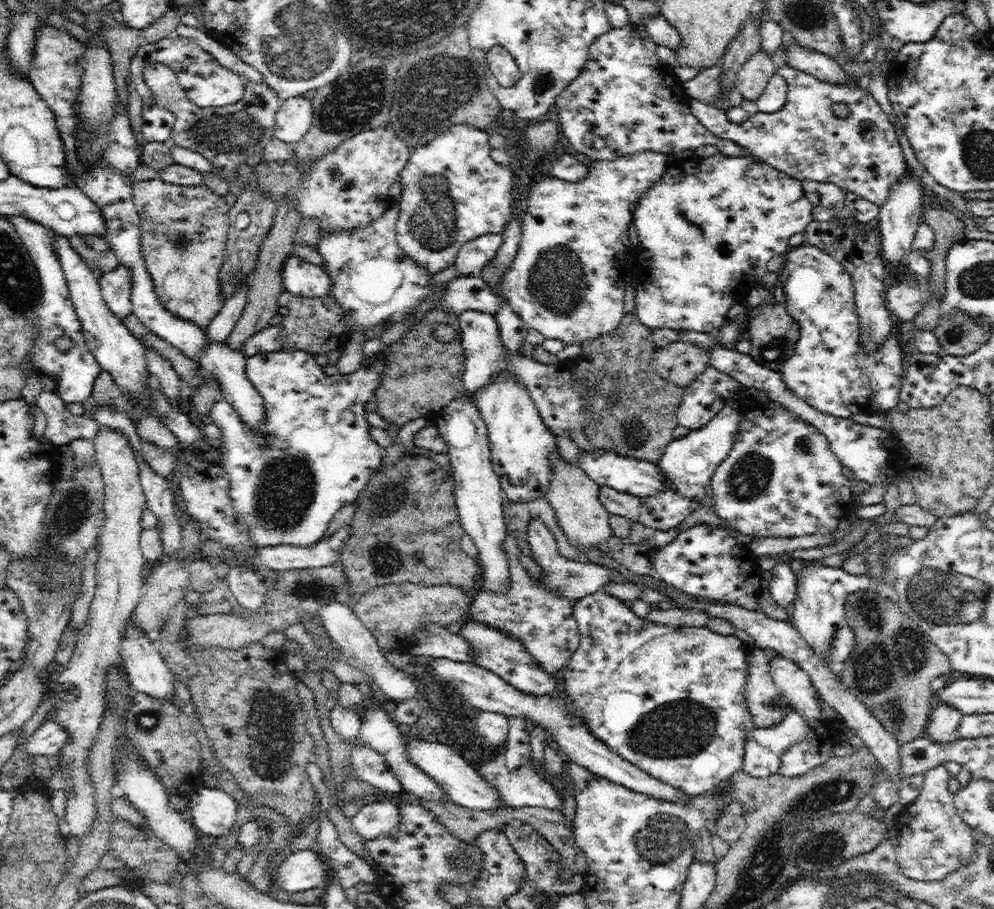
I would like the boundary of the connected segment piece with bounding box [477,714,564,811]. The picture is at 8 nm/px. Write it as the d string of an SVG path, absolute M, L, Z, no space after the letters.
M507 716L509 739L501 753L486 758L477 772L484 780L490 782L501 794L505 807L542 807L550 810L561 811L564 805L563 794L547 783L532 767L532 748L530 747L530 735L526 730L526 721L519 716Z

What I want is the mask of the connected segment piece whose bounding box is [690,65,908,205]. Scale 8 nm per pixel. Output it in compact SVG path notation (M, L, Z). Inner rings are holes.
M784 65L777 70L788 83L786 104L778 112L756 112L740 123L732 122L724 110L716 105L706 104L699 100L690 100L690 111L710 131L720 138L731 140L743 146L750 155L757 157L763 163L777 168L799 181L814 180L816 182L831 182L867 198L870 202L881 205L890 196L890 190L898 182L900 174L906 172L908 165L902 154L902 148L896 137L894 126L888 121L888 115L874 100L867 88L858 84L858 79L848 75L845 85L820 81L813 74ZM843 102L850 108L850 114L840 118L832 113L832 104Z

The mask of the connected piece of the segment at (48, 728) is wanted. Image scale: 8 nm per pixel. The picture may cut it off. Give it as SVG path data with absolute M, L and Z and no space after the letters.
M56 720L44 721L23 744L32 760L34 756L54 756L64 748L69 736L66 729Z

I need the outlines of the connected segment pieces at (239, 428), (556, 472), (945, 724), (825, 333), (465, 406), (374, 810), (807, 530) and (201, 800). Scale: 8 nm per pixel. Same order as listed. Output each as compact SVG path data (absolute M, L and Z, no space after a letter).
M384 349L365 361L356 373L327 376L316 363L315 356L306 350L280 350L248 356L246 373L264 399L264 424L251 432L228 401L220 400L210 408L209 416L222 431L224 446L220 463L230 479L232 506L254 545L310 548L326 534L334 514L343 506L356 502L370 476L381 467L383 452L370 438L366 404L374 398L387 370Z
M556 446L556 450L550 454L550 472L551 480L549 482L549 488L545 494L546 499L554 509L559 525L562 527L564 534L568 537L568 540L572 543L574 548L580 552L580 558L587 560L584 555L584 548L592 548L606 542L610 536L613 536L612 528L610 527L610 520L608 519L611 515L606 507L600 502L599 499L599 486L596 484L584 471L574 465L566 462L561 458L559 448Z
M946 703L934 705L926 724L926 736L940 743L942 747L945 744L957 741L958 725L962 718L962 713Z
M808 244L788 250L784 259L784 265L778 272L778 283L785 291L786 311L799 323L801 331L794 355L790 356L780 373L788 390L815 409L840 418L850 418L856 413L885 414L888 410L895 409L900 402L898 394L904 378L902 349L891 332L891 336L874 353L863 350L862 325L858 317L851 274L830 254Z
M466 392L454 398L441 410L436 426L446 442L452 476L454 496L459 519L465 533L470 535L479 552L484 569L483 588L490 592L506 592L510 588L510 565L504 551L506 523L503 515L505 492L491 461L491 446L488 430L475 399L470 400Z
M381 802L365 806L351 818L352 825L366 840L386 837L398 828L401 818L399 806L394 802Z
M753 399L744 400L742 410L742 422L739 427L739 436L730 450L728 457L724 458L717 466L714 474L711 476L711 487L713 490L714 510L720 515L727 524L742 534L753 538L796 538L804 534L830 534L838 528L840 520L846 519L852 505L850 484L847 477L842 475L841 468L843 464L838 460L834 451L830 448L830 443L824 434L820 433L816 427L804 422L796 414L792 414L785 406L780 403L769 400L766 402L755 401Z
M202 786L188 797L192 801L192 821L212 839L221 839L236 823L238 804L226 791Z

